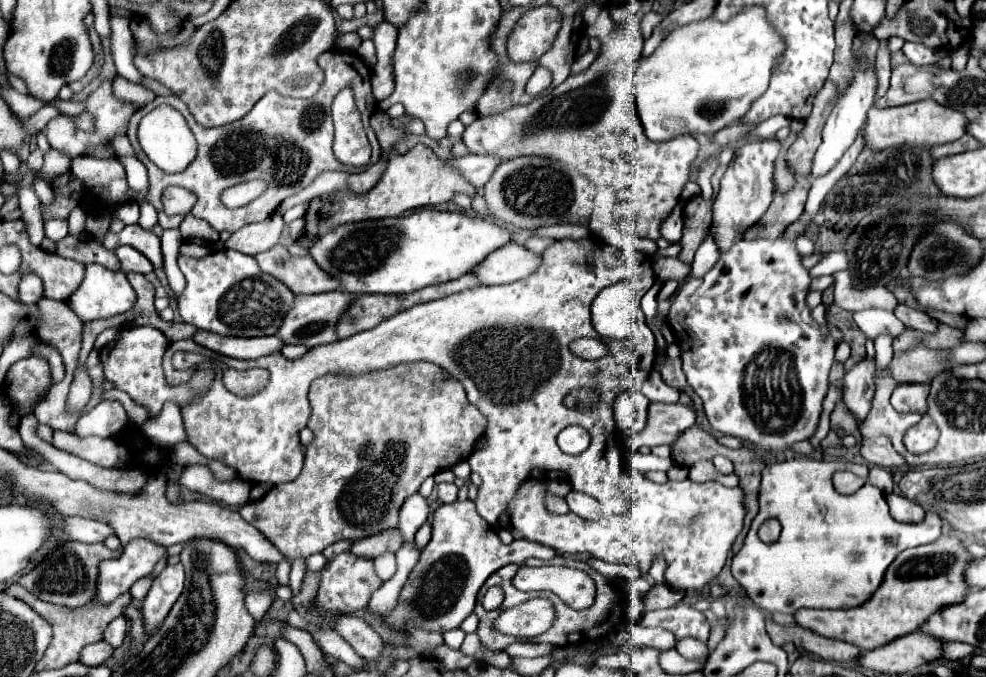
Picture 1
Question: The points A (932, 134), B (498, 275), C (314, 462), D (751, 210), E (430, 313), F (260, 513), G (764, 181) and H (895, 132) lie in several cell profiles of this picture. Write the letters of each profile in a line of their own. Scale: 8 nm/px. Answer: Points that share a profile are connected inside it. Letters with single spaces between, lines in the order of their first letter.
A H
B
C F
D G
E

